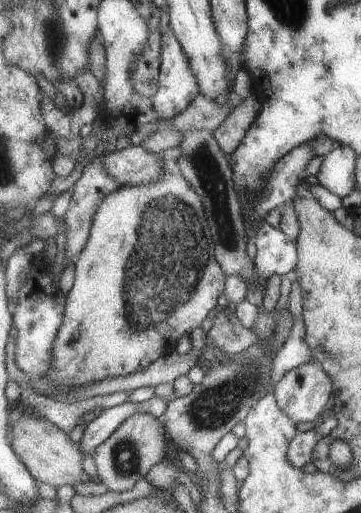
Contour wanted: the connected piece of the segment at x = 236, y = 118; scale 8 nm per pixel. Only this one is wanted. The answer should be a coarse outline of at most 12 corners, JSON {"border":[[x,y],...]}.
{"border":[[251,95],[215,131],[228,155],[241,148],[263,106]]}

